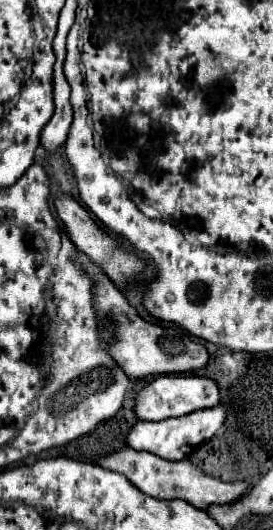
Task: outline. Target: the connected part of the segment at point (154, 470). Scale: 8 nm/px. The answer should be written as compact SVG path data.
M124 448L122 452L114 452L106 458L100 458L100 466L124 474L140 492L144 492L152 498L158 498L158 500L180 498L200 510L208 510L212 504L226 504L226 502L232 504L232 502L236 502L236 498L240 500L240 496L246 494L246 490L250 488L246 482L222 482L222 480L210 478L210 476L202 474L188 460L170 462L170 460L162 460L160 456L154 456L150 452L138 452L132 448Z

